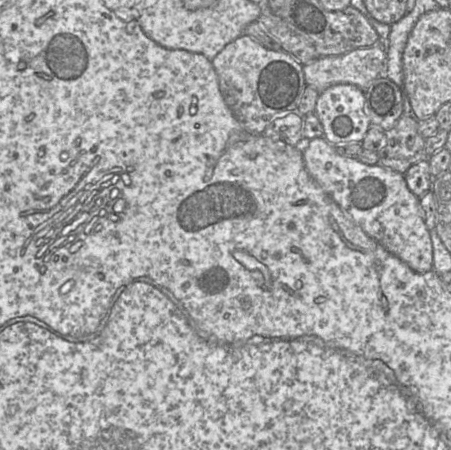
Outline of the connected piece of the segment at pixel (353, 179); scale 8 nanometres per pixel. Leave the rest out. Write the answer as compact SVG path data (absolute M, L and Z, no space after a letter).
M323 136L305 140L301 148L309 176L371 238L412 270L418 273L433 270L432 241L420 198L409 190L402 173L343 156Z

